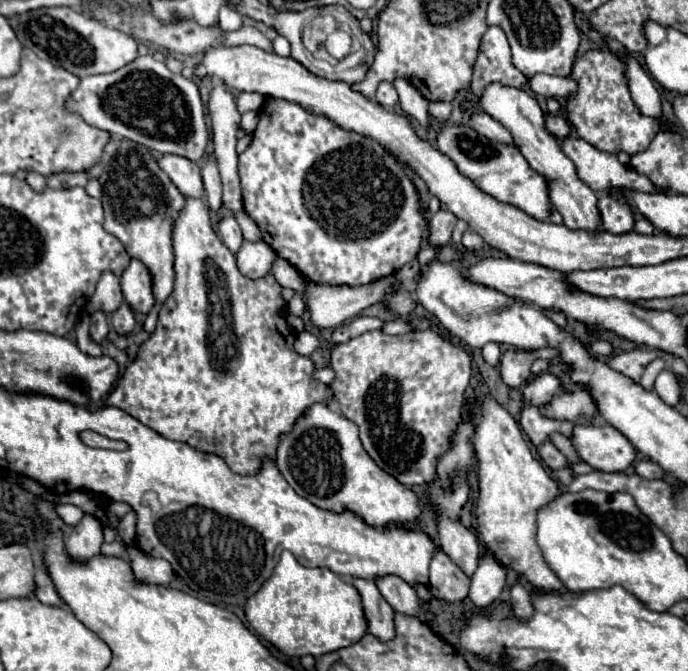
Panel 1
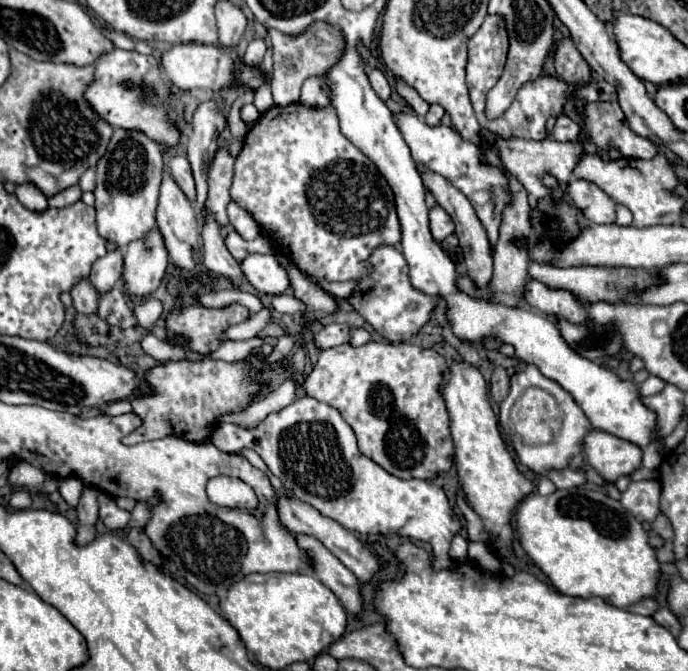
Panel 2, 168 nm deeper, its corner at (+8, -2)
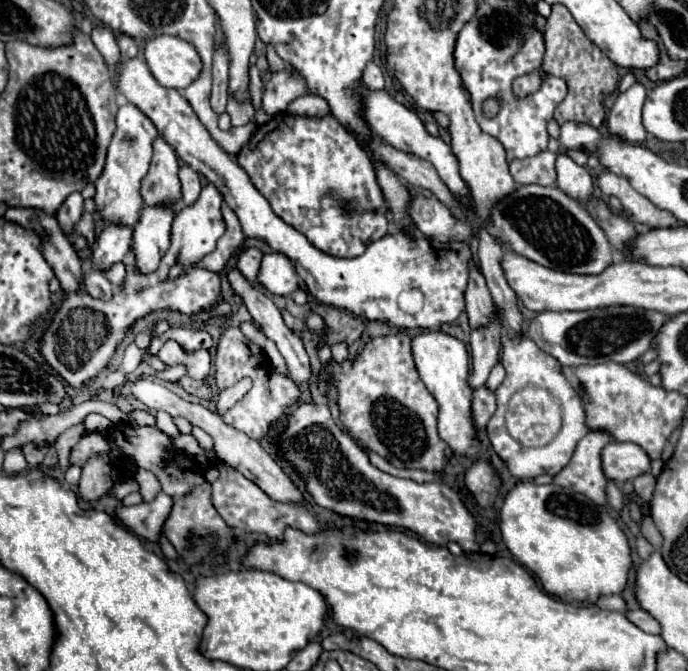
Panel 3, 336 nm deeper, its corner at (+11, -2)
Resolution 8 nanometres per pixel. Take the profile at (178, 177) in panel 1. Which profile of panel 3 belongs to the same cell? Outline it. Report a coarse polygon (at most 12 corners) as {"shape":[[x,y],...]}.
{"shape":[[182,165],[182,201],[192,205],[202,189],[202,177],[188,165]]}

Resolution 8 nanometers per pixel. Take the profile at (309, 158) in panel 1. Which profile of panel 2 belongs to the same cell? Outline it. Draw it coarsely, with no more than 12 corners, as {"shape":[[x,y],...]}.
{"shape":[[331,105],[271,107],[231,199],[301,271],[361,279],[395,197]]}

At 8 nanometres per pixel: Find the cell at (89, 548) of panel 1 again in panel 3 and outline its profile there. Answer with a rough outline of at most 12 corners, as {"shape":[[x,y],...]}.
{"shape":[[108,455],[82,467],[78,495],[96,501],[112,489]]}

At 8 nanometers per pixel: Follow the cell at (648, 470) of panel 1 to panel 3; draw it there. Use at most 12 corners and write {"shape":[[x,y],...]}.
{"shape":[[646,471],[634,479],[634,491],[650,501],[656,477]]}

